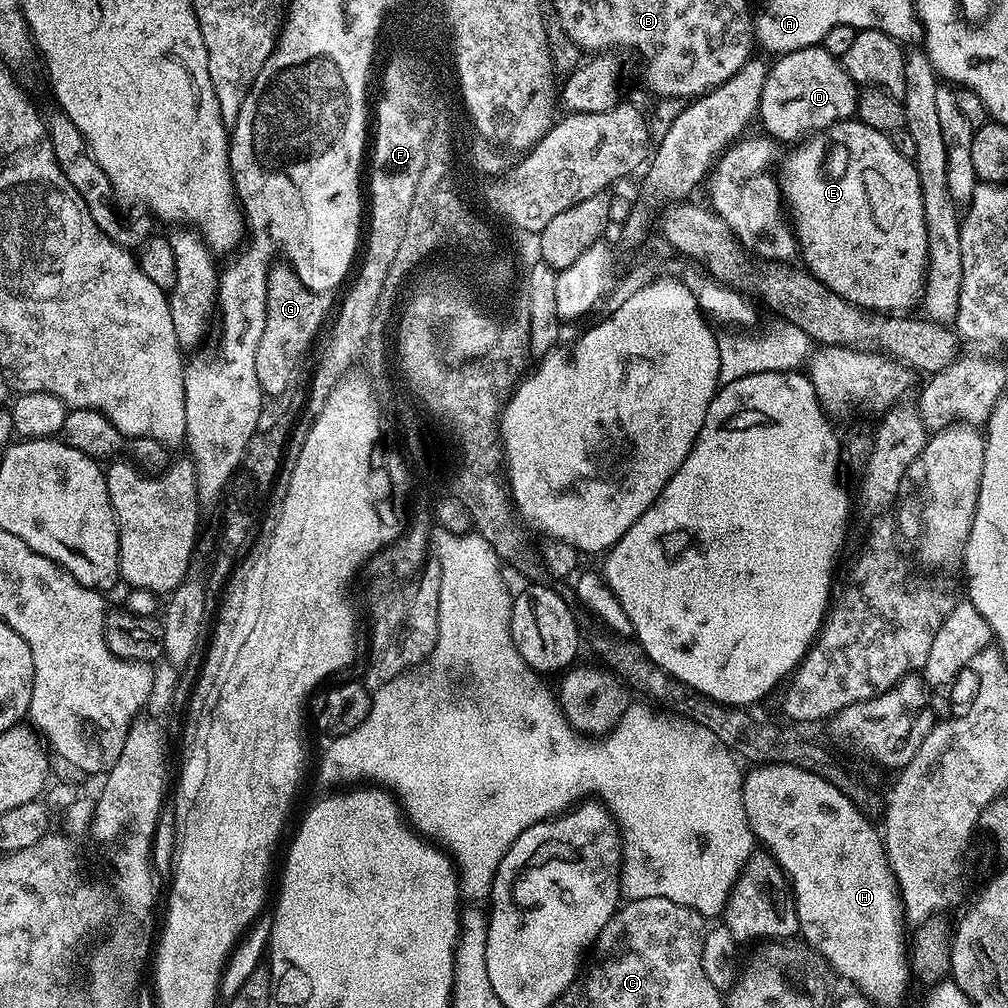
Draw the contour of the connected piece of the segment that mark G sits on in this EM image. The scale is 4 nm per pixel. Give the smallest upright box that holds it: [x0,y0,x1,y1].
[254,262,328,397]

